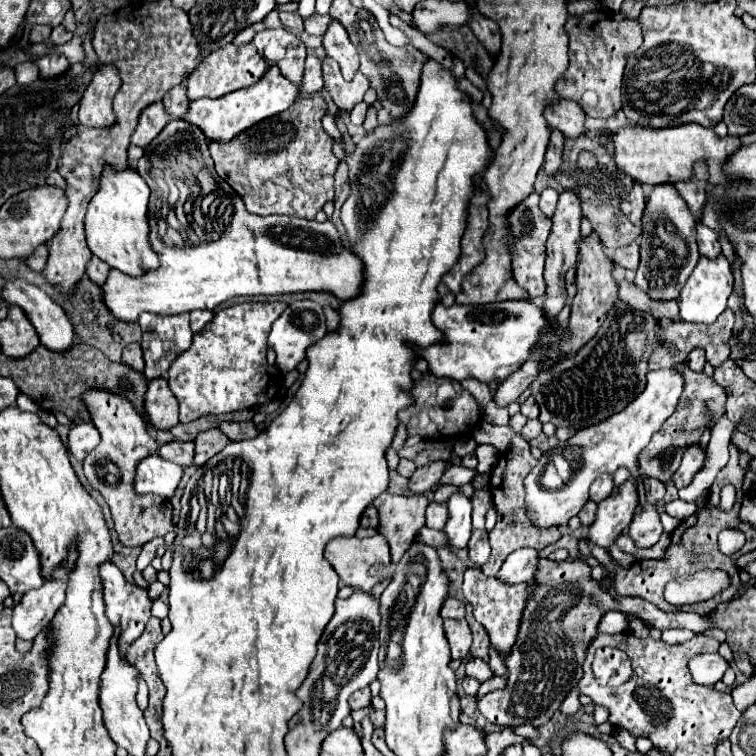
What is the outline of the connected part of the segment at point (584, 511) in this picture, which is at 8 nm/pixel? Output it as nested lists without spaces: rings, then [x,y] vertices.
[[[589,500],[589,502],[581,508],[581,512],[579,512],[581,524],[583,524],[583,526],[591,526],[591,524],[593,524],[593,518],[595,518],[595,512],[597,512],[597,504]]]

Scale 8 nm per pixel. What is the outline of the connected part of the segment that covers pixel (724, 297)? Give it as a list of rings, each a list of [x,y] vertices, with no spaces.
[[[723,254],[717,258],[701,256],[693,274],[689,276],[687,284],[681,290],[679,306],[681,306],[681,320],[687,322],[701,322],[701,324],[713,324],[717,316],[727,308],[727,301],[733,291],[734,279],[731,265]]]

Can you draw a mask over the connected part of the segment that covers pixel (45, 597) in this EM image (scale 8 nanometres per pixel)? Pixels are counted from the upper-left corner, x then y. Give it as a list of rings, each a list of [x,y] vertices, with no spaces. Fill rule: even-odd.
[[[75,552],[69,554],[69,560],[53,572],[51,580],[33,592],[23,594],[21,602],[13,608],[13,630],[21,640],[33,640],[55,616],[65,600],[65,576],[75,564]]]

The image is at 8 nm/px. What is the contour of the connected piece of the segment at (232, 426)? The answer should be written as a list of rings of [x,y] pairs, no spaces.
[[[223,422],[219,426],[221,432],[225,432],[231,440],[243,440],[243,438],[255,438],[259,432],[253,422]]]

